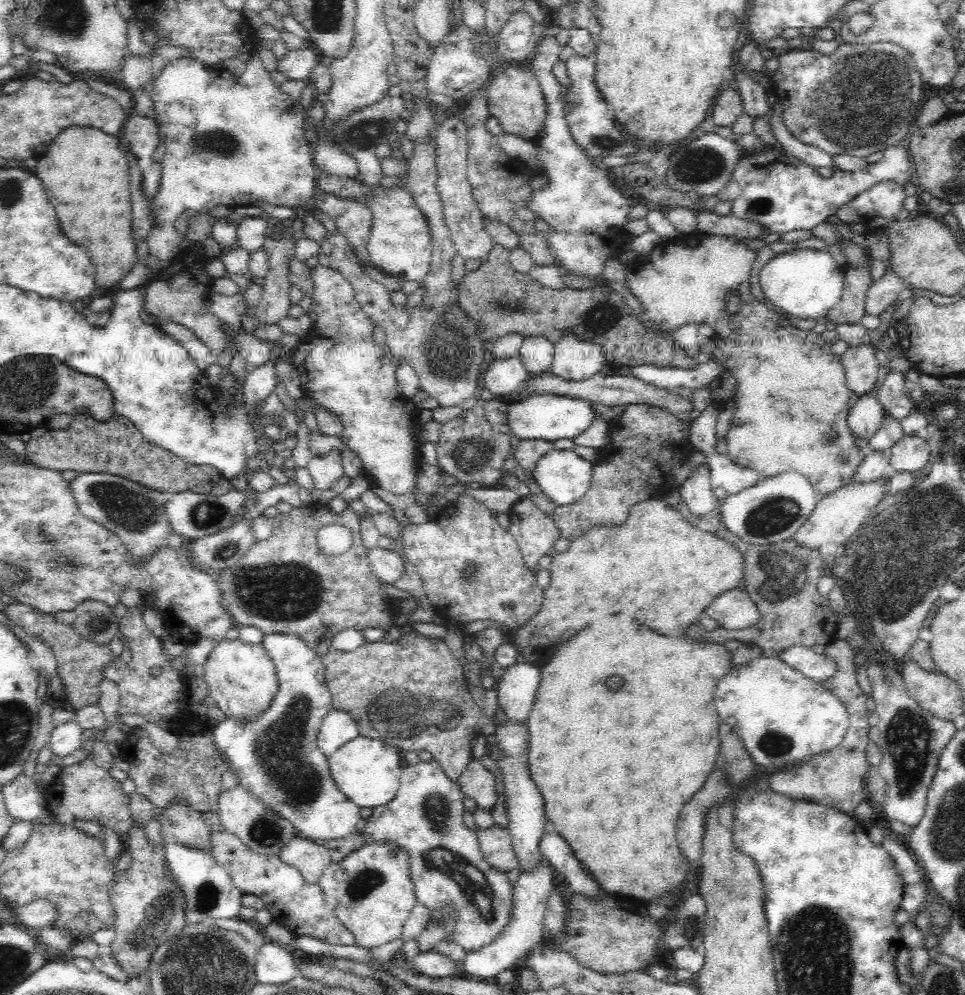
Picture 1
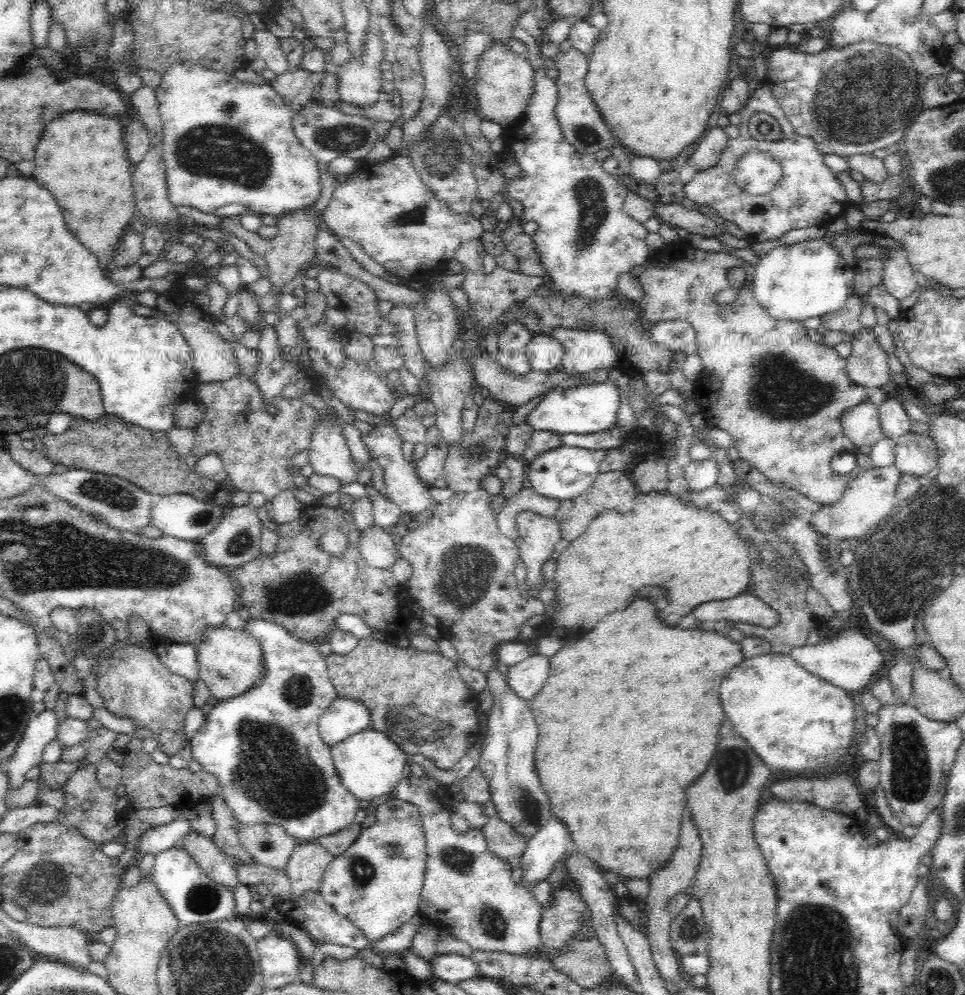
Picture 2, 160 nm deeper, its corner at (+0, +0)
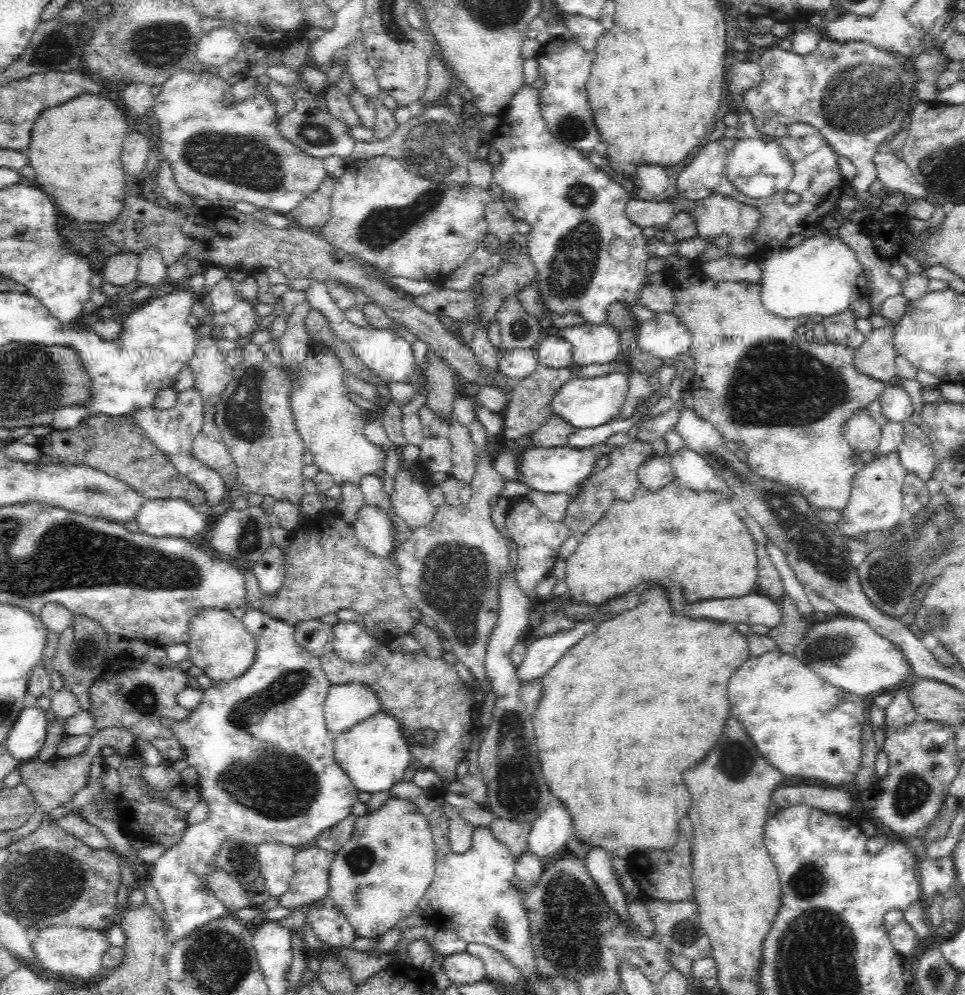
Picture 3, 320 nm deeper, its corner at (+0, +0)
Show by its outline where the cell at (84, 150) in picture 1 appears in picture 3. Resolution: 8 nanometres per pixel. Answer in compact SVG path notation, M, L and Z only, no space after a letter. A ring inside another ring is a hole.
M82 92L69 102L46 108L30 130L28 162L35 170L36 186L50 194L62 214L80 222L112 222L122 210L124 188L129 181L122 171L120 154L125 139L127 120L114 100L103 92Z

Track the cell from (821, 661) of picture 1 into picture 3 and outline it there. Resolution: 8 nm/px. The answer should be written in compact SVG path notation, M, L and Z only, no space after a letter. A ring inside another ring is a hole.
M841 612L820 622L810 622L796 645L794 656L829 685L868 699L920 680L906 655L889 638L882 638L861 618Z

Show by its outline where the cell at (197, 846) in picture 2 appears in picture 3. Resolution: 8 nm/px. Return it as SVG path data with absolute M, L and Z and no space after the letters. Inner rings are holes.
M218 867L209 874L209 890L224 904L230 916L236 916L239 910L252 904L248 888L244 888L238 880Z

